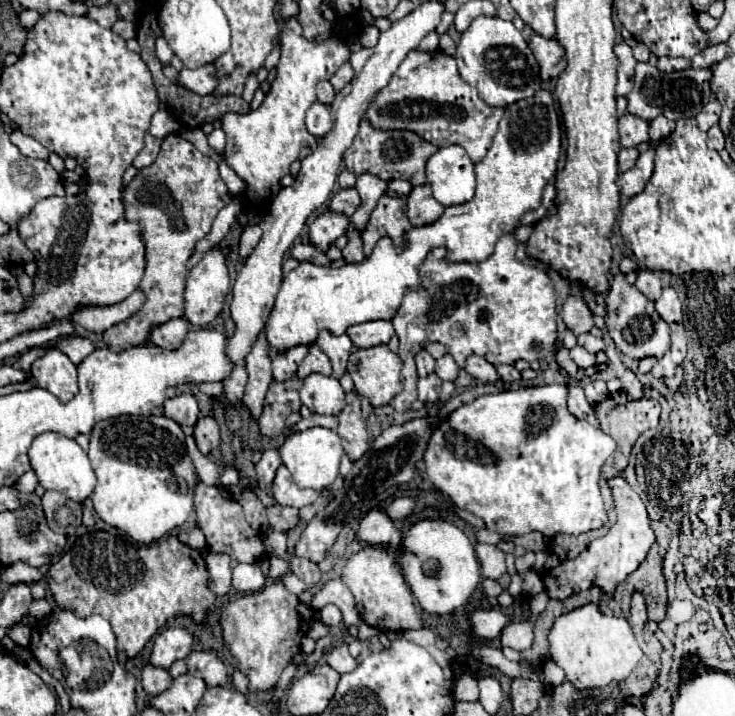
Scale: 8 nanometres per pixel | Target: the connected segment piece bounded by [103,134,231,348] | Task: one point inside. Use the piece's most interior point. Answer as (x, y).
(176, 199)

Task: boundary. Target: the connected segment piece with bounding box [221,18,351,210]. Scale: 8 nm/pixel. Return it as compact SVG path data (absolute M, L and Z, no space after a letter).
M293 18L281 32L281 60L277 64L277 78L271 84L263 104L247 114L225 114L221 128L227 134L223 158L247 184L243 192L251 202L245 210L259 202L271 204L281 190L281 178L289 174L289 166L299 158L305 146L315 148L317 138L305 128L305 112L317 102L315 88L319 80L329 80L347 60L351 52L339 38L325 38L319 42L303 38L303 26Z

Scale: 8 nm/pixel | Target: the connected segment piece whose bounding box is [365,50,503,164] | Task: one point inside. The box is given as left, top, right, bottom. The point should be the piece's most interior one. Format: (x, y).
(426, 95)

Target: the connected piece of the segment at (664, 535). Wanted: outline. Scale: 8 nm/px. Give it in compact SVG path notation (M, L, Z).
M653 524L657 540L651 546L651 552L647 554L647 560L643 560L643 564L631 576L627 576L627 580L617 588L615 596L621 598L623 594L631 594L635 590L641 592L647 602L649 620L661 622L665 618L665 604L667 604L667 590L661 574L661 562L669 546L669 532L663 526L661 528L655 528L655 526L661 526L661 524Z

